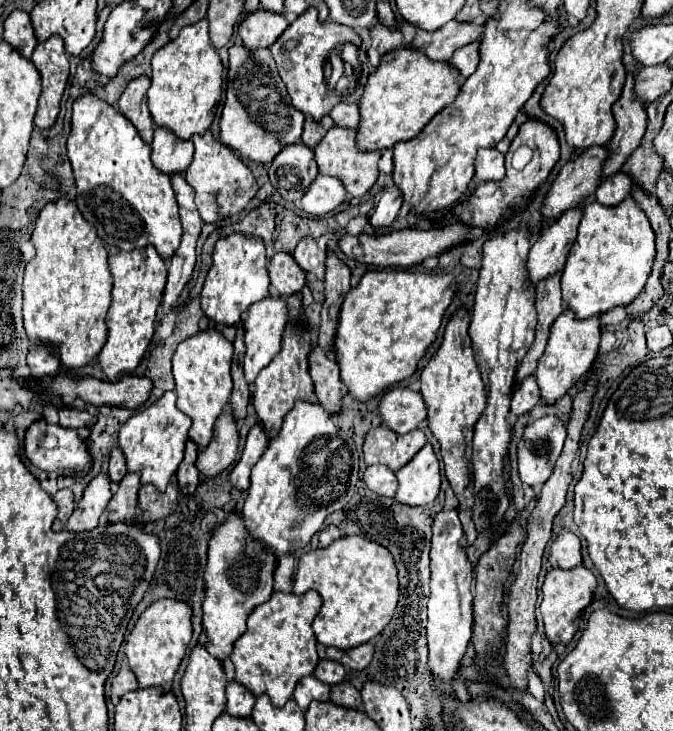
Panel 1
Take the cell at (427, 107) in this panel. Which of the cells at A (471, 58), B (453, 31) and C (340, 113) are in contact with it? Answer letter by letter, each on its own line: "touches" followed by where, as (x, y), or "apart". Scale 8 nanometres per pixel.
A: touches (456, 68)
B: touches (426, 54)
C: touches (359, 114)

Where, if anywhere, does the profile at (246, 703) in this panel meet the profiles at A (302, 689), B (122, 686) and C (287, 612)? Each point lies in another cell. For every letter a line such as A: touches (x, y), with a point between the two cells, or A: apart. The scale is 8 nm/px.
A: apart
B: apart
C: touches (245, 686)

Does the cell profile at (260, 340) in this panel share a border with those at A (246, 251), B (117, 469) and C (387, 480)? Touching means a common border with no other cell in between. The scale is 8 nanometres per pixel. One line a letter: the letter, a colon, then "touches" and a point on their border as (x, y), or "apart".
A: touches (252, 304)
B: apart
C: apart

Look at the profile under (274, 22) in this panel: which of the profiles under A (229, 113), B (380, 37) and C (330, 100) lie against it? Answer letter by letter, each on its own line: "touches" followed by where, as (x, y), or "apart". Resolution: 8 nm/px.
A: touches (252, 50)
B: apart
C: touches (279, 35)

